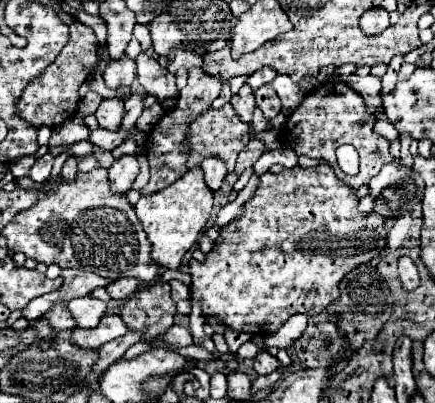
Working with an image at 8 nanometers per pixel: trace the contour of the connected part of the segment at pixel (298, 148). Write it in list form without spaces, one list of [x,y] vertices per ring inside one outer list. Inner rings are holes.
[[[325,81],[323,85],[315,87],[301,103],[299,107],[289,113],[287,123],[281,129],[281,143],[291,147],[297,155],[305,155],[305,157],[321,157],[325,161],[329,161],[329,165],[333,165],[335,175],[345,181],[351,189],[359,189],[361,185],[365,185],[371,177],[375,177],[381,167],[385,163],[393,161],[393,155],[389,153],[389,141],[373,131],[377,118],[374,115],[367,115],[363,97],[353,91],[347,83],[343,81]],[[343,143],[351,143],[361,157],[361,171],[355,177],[345,175],[335,159],[335,151],[339,145]],[[373,151],[379,151],[381,157],[373,157]]]

